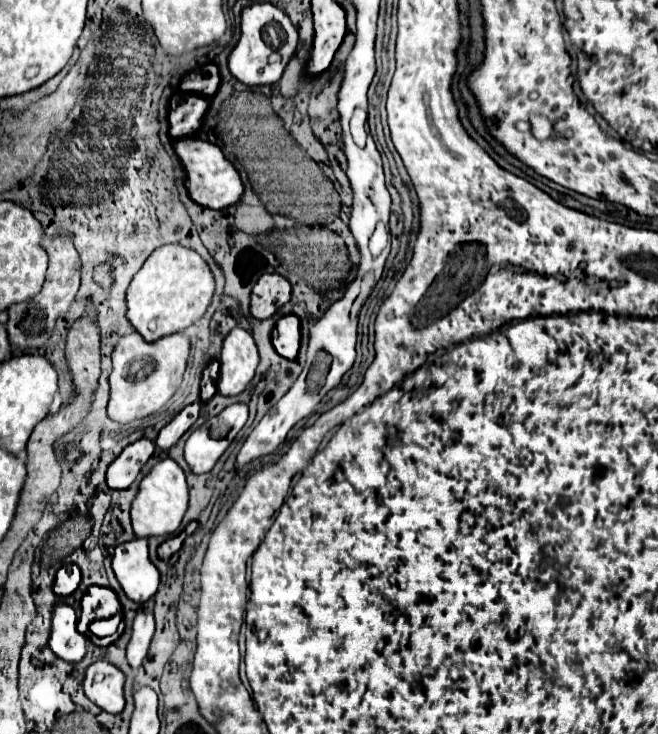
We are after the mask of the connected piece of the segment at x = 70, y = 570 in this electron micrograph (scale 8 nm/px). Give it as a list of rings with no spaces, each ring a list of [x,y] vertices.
[[[64,564],[58,572],[56,572],[56,580],[54,580],[54,592],[58,598],[66,598],[70,596],[82,582],[82,572],[76,564]]]

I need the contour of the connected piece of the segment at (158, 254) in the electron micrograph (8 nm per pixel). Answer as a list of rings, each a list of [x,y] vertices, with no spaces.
[[[166,244],[156,248],[140,272],[130,282],[128,300],[128,320],[142,334],[144,340],[152,342],[160,336],[168,336],[192,326],[208,310],[214,296],[214,274],[210,266],[202,260],[198,252],[180,244]]]

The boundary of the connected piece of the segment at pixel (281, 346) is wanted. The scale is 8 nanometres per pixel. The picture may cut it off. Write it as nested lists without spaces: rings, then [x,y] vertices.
[[[294,314],[282,316],[272,332],[272,344],[282,358],[294,360],[300,348],[300,318]]]

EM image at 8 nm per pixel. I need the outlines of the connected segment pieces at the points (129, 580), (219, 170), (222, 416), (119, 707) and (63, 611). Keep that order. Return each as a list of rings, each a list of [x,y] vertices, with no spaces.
[[[146,538],[118,544],[114,550],[112,568],[122,590],[134,602],[148,602],[160,586],[160,572],[148,556]]]
[[[180,138],[174,142],[176,154],[180,156],[184,170],[186,170],[186,188],[190,192],[190,198],[198,204],[204,204],[208,208],[224,210],[228,206],[234,206],[242,200],[244,194],[244,182],[240,178],[240,172],[236,166],[222,154],[222,150],[206,140],[200,138]]]
[[[230,404],[218,416],[208,418],[186,440],[184,458],[194,474],[210,472],[216,460],[224,454],[236,434],[248,420],[246,404]]]
[[[98,660],[88,666],[84,678],[86,696],[110,714],[120,714],[124,710],[124,682],[126,676],[120,668],[106,660]]]
[[[58,602],[52,616],[52,636],[50,636],[52,652],[70,664],[76,664],[86,656],[84,642],[86,642],[84,634],[78,632],[76,612],[70,606]]]

